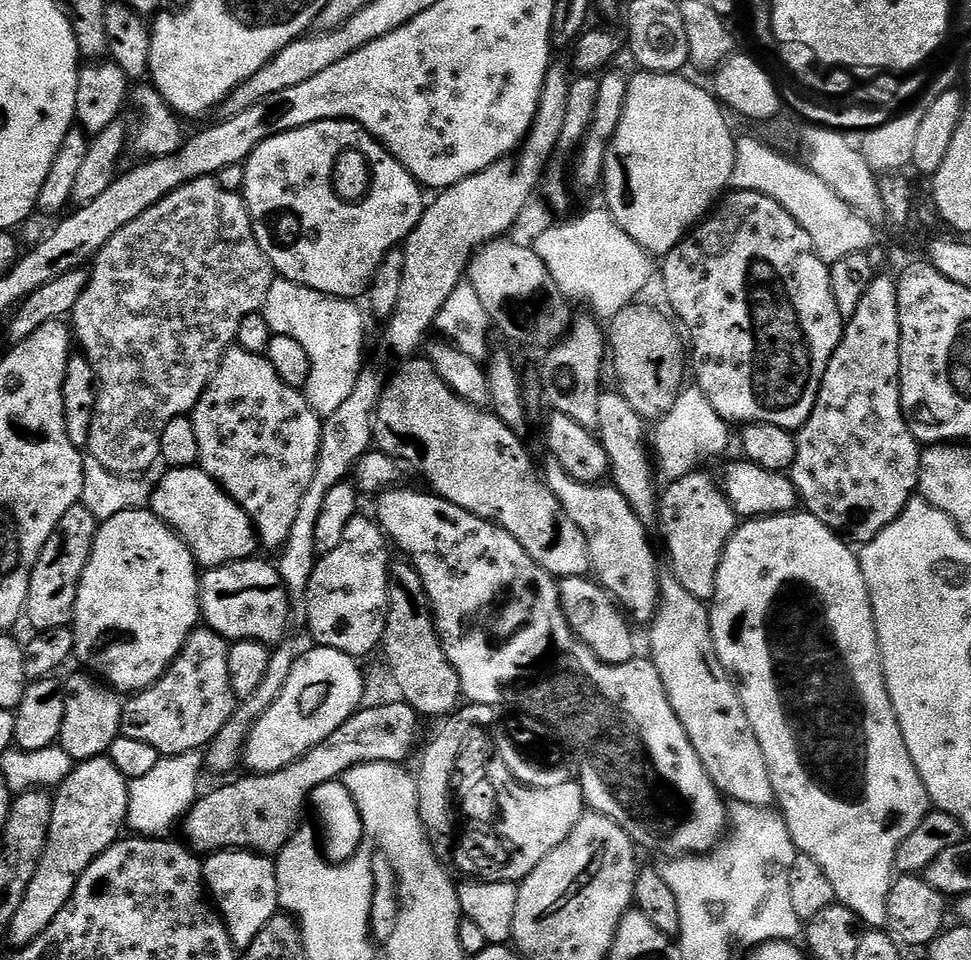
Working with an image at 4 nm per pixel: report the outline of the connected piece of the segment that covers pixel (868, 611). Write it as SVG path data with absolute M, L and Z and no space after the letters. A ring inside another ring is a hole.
M806 510L788 512L784 516L745 519L724 548L708 617L714 638L714 650L724 669L738 681L740 701L746 710L746 718L750 718L750 726L754 726L754 734L762 746L762 754L766 754L770 782L776 791L776 804L790 830L790 838L803 855L814 858L814 862L818 862L818 866L826 870L826 878L830 878L830 886L834 886L837 901L846 905L860 919L861 925L880 930L888 922L886 898L892 888L892 867L896 862L898 846L902 846L902 842L906 842L906 838L914 834L918 822L928 816L930 797L910 758L910 750L906 750L906 742L902 738L902 730L898 726L890 694L886 690L876 619L872 613L872 599L868 593L866 578L860 569L859 555L851 550L853 551L837 533L829 530L821 520L814 518Z

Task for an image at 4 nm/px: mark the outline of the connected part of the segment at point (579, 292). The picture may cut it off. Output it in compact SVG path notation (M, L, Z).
M604 206L578 217L573 224L556 224L546 229L534 241L534 247L546 270L550 270L550 278L558 282L558 290L562 290L564 297L569 302L581 300L589 304L591 313L598 318L617 316L639 297L636 295L654 276L653 257L644 252L642 246L622 230L622 226L618 226Z

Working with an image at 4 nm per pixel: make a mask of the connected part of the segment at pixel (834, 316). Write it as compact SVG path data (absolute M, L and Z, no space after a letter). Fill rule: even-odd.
M729 191L715 205L714 211L703 222L696 225L684 239L663 257L664 269L659 269L658 280L664 283L664 296L668 304L680 315L679 323L685 329L692 328L692 344L690 340L690 368L696 371L695 383L710 398L710 406L718 410L723 420L733 425L769 424L782 426L789 430L798 430L810 418L814 410L814 402L818 398L818 390L822 386L822 378L826 374L826 366L830 366L830 358L834 350L838 350L840 339L844 337L846 318L838 310L838 302L834 302L834 290L830 286L831 267L816 255L810 234L798 226L798 222L783 206L774 202L774 198L766 198L761 192Z

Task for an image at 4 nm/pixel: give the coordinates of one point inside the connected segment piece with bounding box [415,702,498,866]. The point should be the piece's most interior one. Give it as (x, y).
(436, 802)

